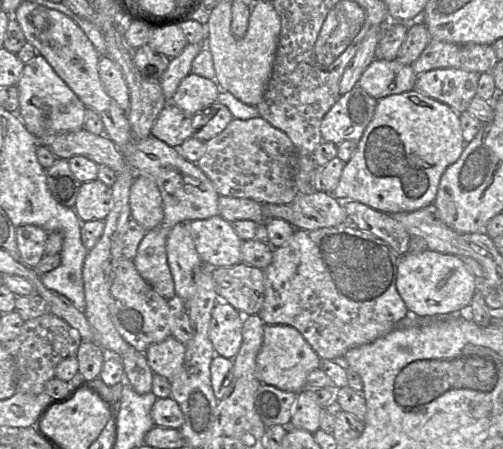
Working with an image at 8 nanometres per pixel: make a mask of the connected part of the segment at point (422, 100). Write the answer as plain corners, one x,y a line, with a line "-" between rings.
416,90
386,96
377,100
374,116
331,194
336,199
352,199
386,214
418,210
433,204
443,172
460,157
465,144
459,114
448,105

